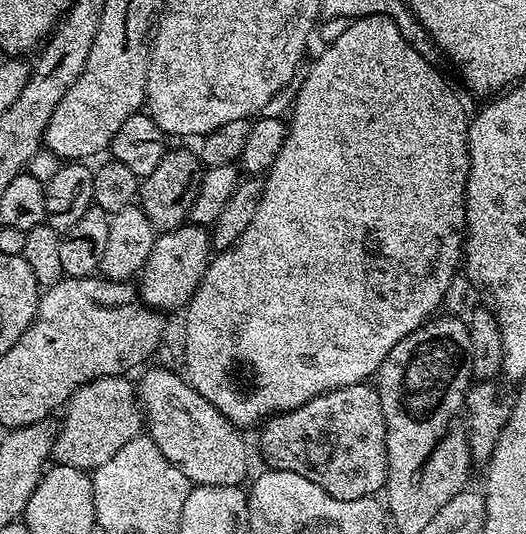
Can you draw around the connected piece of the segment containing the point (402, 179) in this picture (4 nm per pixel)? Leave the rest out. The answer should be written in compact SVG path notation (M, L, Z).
M385 16L361 17L359 19L352 19L345 28L347 29L312 62L311 69L307 72L307 77L298 85L294 107L289 112L287 137L277 154L277 158L273 162L273 166L265 174L261 202L257 206L257 214L253 214L253 222L249 222L249 226L245 229L245 234L241 234L241 238L232 248L222 249L212 259L211 265L205 270L201 286L195 291L194 298L191 299L191 303L185 309L185 315L187 315L187 321L183 324L183 364L187 367L185 379L187 383L194 386L197 394L201 394L201 398L208 400L228 422L243 430L247 430L250 424L256 423L255 425L258 425L260 422L278 413L291 412L297 406L301 406L318 396L323 396L326 392L331 392L335 388L344 388L345 386L353 386L354 384L362 384L370 381L378 373L379 367L385 362L389 350L393 350L393 346L397 346L397 342L401 342L401 338L405 338L410 332L420 328L426 320L430 320L436 315L437 309L442 305L443 299L445 298L445 292L449 284L461 268L463 242L467 231L467 179L469 178L469 170L471 169L471 159L469 158L469 150L467 149L469 112L463 109L463 104L459 101L458 94L447 85L446 78L438 72L439 68L426 61L401 36L401 31L398 30L397 24L391 21L390 18Z

